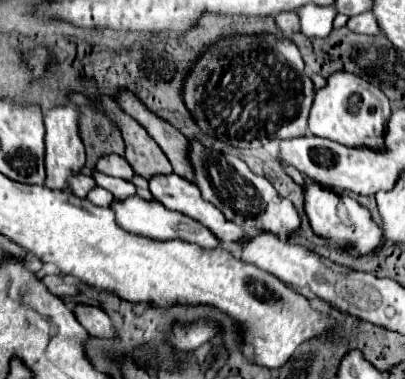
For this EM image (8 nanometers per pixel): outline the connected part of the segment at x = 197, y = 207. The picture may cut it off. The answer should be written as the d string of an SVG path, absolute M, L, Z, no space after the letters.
M170 174L170 176L154 176L150 180L150 192L154 200L164 204L168 210L176 210L198 220L206 226L220 242L242 242L248 238L244 228L232 224L224 218L224 214L210 202L204 202L200 190L186 182L184 178Z

